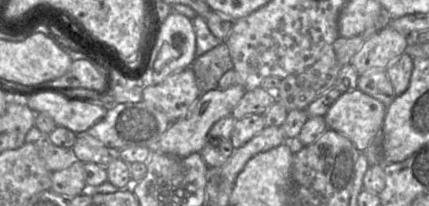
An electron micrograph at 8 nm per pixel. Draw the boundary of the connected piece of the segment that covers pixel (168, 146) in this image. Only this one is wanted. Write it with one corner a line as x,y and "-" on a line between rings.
234,84
225,90
216,88
206,93
201,93
186,117
171,122
160,137
156,148
164,153
180,157
186,157
192,153
200,153
208,140
210,128
221,118
231,115
245,92
246,90
242,85

